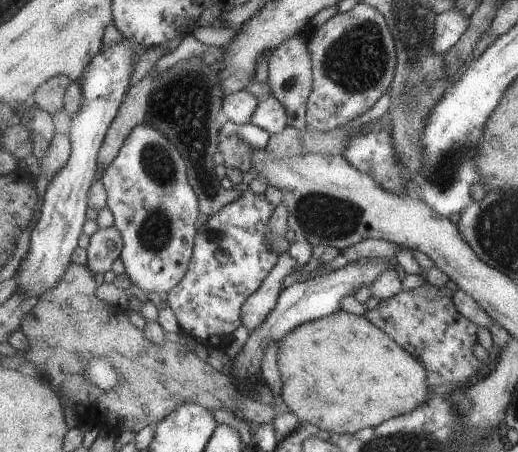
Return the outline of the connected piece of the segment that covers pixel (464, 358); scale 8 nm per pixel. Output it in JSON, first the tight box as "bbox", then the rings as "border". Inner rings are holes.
{"bbox":[365,283,484,387],"border":[[[427,283],[413,290],[402,290],[398,295],[382,300],[376,308],[365,314],[425,365],[432,387],[475,381],[475,375],[484,367],[474,355],[474,345],[478,343],[478,325],[458,311],[454,293],[446,285],[438,287]]]}

